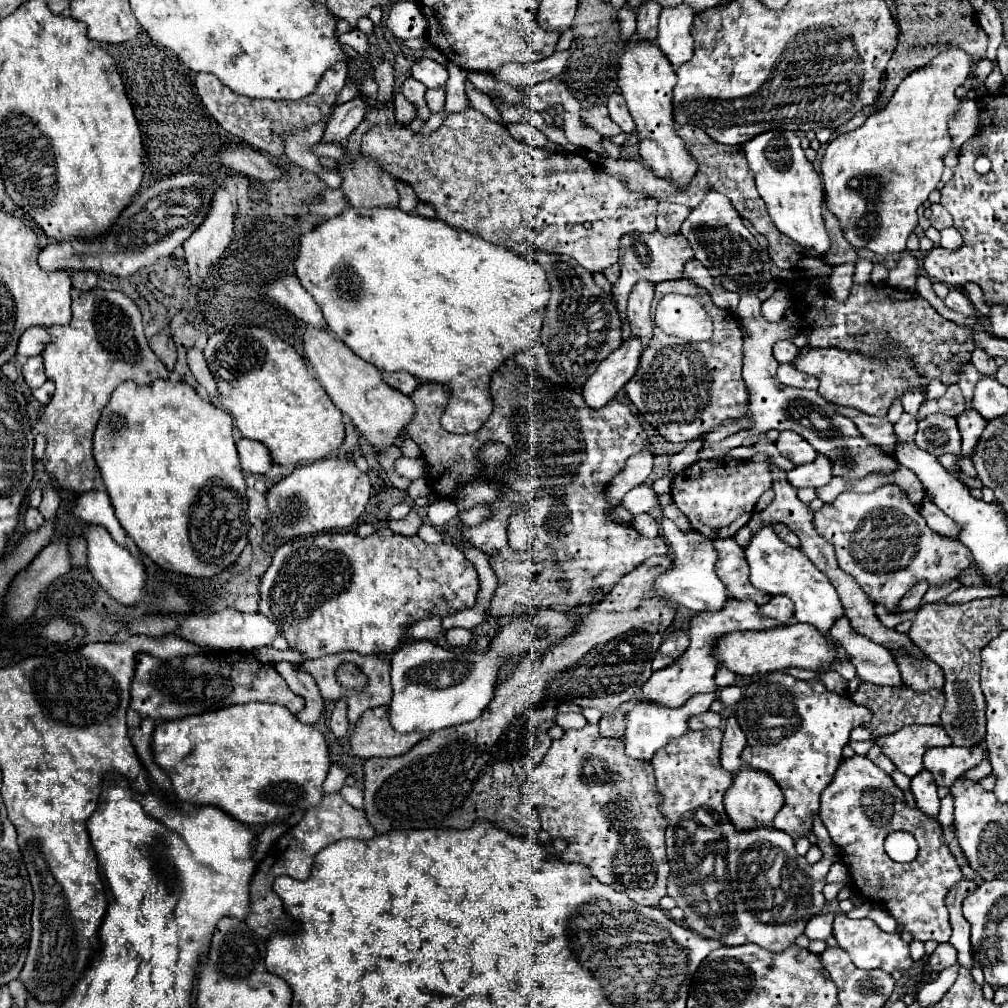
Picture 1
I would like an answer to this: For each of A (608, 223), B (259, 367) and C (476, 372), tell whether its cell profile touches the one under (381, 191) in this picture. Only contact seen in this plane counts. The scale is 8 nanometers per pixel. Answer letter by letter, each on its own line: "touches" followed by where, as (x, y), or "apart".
A: touches (378, 165)
B: apart
C: touches (372, 208)

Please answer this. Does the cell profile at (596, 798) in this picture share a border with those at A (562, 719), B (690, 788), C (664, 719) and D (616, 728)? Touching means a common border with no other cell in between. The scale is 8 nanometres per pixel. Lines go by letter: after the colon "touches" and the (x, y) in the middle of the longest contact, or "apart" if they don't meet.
A: touches (576, 728)
B: touches (659, 792)
C: touches (632, 756)
D: touches (605, 735)

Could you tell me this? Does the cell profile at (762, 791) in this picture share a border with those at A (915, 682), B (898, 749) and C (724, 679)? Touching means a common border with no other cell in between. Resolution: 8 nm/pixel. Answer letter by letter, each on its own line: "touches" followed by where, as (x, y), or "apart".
A: apart
B: apart
C: apart

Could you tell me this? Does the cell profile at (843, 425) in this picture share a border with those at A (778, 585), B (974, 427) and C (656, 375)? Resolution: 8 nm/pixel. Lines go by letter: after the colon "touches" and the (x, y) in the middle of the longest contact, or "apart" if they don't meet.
A: apart
B: apart
C: touches (742, 360)

